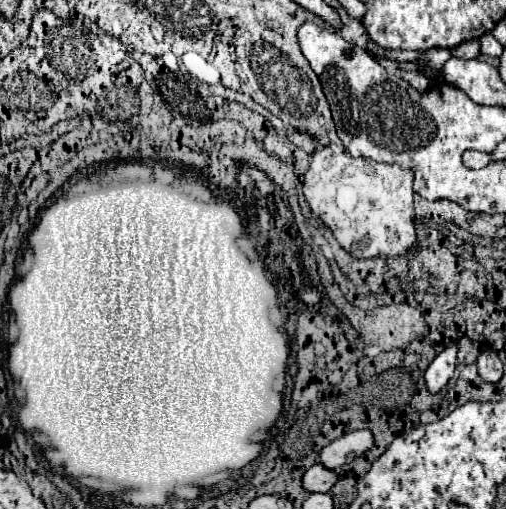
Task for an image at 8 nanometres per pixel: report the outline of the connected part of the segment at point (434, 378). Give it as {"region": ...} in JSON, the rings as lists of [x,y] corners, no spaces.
{"region":[[[453,343],[445,351],[441,351],[425,371],[425,385],[429,393],[439,393],[447,385],[447,381],[453,377],[455,365],[457,365],[457,345]]]}

